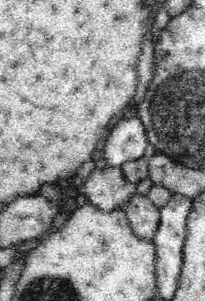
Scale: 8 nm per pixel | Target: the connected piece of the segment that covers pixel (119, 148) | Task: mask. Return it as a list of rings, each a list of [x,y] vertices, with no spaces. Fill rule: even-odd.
[[[136,114],[112,128],[104,144],[103,159],[107,166],[119,168],[126,162],[141,159],[149,143],[145,127]]]

